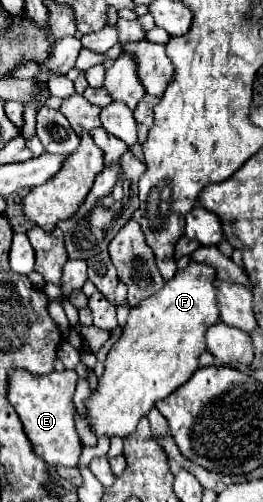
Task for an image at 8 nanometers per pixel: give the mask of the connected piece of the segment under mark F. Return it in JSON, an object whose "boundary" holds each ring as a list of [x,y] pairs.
{"boundary":[[[190,262],[152,298],[130,308],[126,328],[106,358],[104,374],[86,400],[86,420],[94,436],[128,438],[154,402],[164,400],[182,386],[198,368],[198,356],[206,350],[204,334],[218,322],[214,270]]]}

